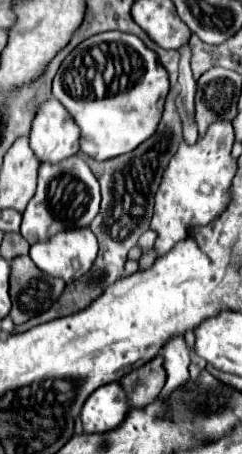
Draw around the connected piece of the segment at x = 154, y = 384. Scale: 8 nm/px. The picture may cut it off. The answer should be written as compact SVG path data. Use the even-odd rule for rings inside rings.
M157 355L155 359L151 359L143 367L127 373L119 383L127 393L129 409L147 407L149 403L153 403L159 397L159 393L165 385L163 357Z

